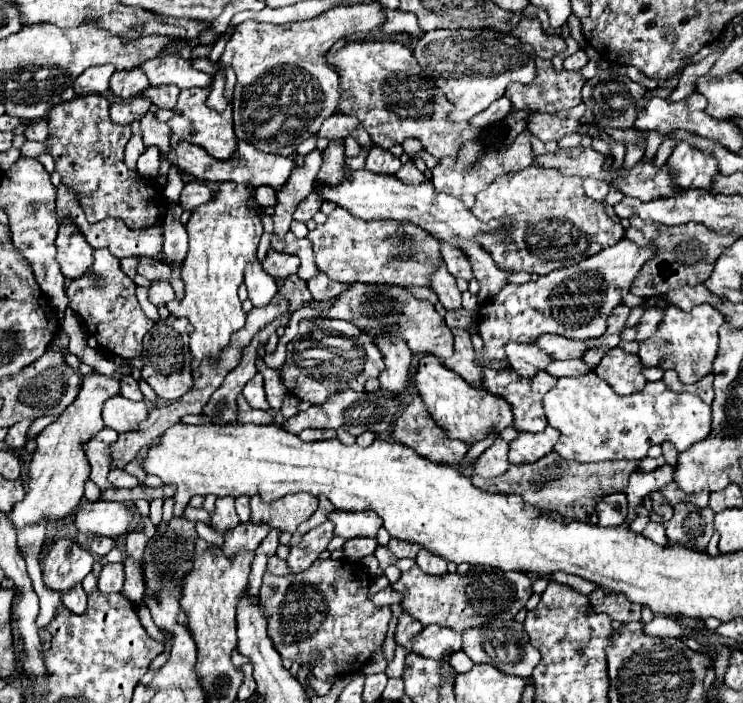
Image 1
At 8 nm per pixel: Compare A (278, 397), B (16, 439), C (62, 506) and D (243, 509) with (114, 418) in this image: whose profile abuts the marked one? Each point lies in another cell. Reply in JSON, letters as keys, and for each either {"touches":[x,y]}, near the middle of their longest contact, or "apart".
{"A":"apart","B":"apart","C":{"touches":[103,406]},"D":"apart"}

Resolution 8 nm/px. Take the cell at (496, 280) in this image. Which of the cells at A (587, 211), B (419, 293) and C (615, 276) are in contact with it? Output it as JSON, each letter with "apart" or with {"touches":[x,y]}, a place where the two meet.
{"A":{"touches":[491,257]},"B":"apart","C":{"touches":[495,294]}}

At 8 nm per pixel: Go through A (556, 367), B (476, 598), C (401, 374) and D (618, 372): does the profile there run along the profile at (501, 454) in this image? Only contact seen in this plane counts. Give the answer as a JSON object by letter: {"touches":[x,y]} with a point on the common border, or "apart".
{"A":"apart","B":"apart","C":"apart","D":"apart"}

